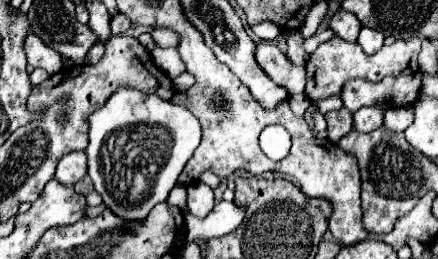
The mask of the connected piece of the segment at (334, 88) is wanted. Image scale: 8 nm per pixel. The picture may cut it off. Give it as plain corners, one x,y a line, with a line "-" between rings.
331,38
309,56
307,60
307,90
305,94
309,98
325,98
341,92
343,82
351,78
365,78
369,82
379,82
385,76
399,76
401,72
415,72
417,66
417,54
421,50
421,38
413,40
395,40
391,46
383,46
377,54
367,56
357,42
345,42
341,38

